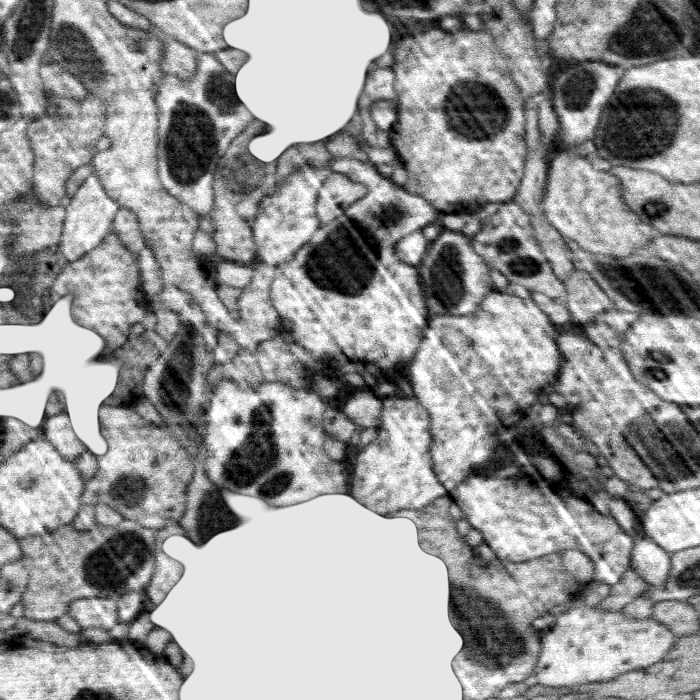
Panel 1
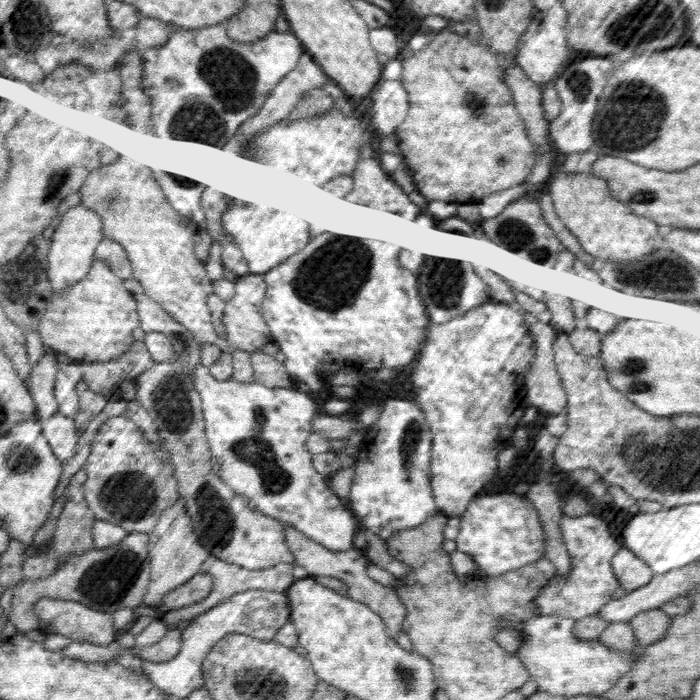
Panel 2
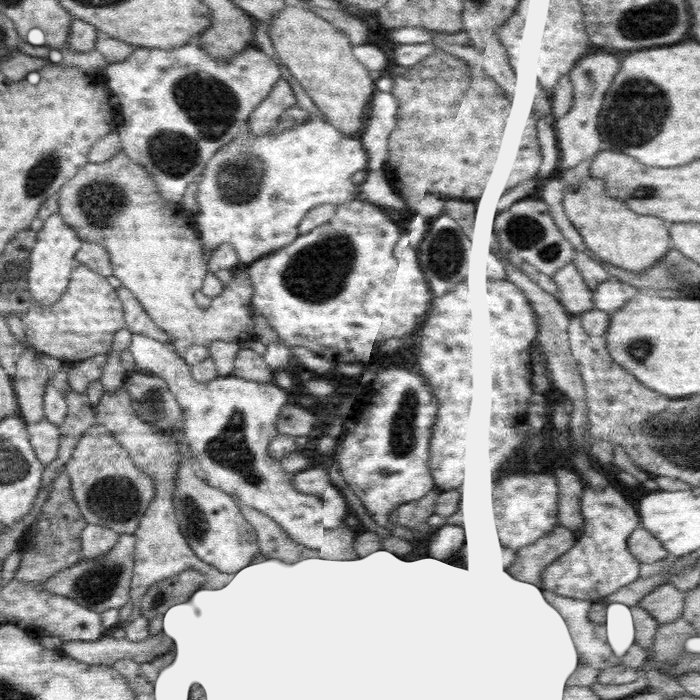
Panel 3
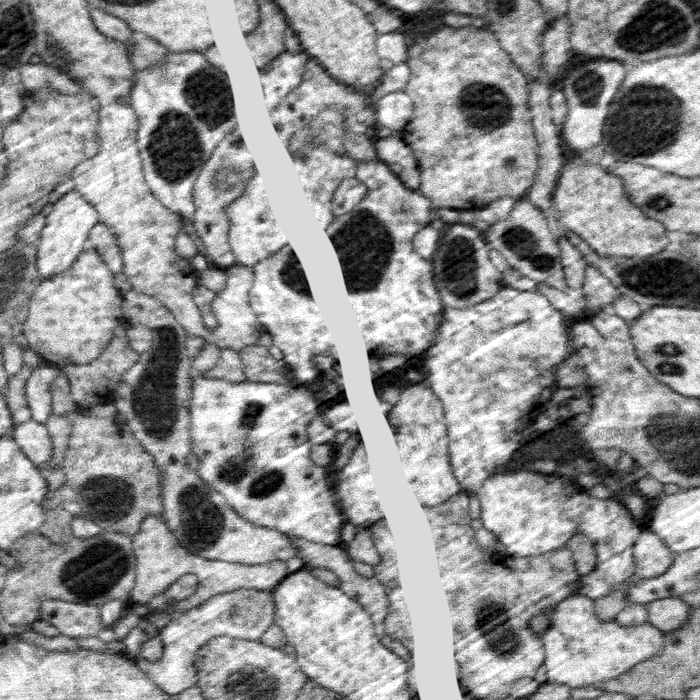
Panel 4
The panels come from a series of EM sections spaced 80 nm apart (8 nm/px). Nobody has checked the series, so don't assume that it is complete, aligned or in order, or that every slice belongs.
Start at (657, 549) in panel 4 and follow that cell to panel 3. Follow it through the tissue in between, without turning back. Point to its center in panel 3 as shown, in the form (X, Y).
(646, 549)

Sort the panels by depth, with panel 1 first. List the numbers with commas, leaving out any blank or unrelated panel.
1, 4, 2, 3

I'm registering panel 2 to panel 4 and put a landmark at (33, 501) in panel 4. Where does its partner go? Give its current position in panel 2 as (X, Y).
(58, 499)

